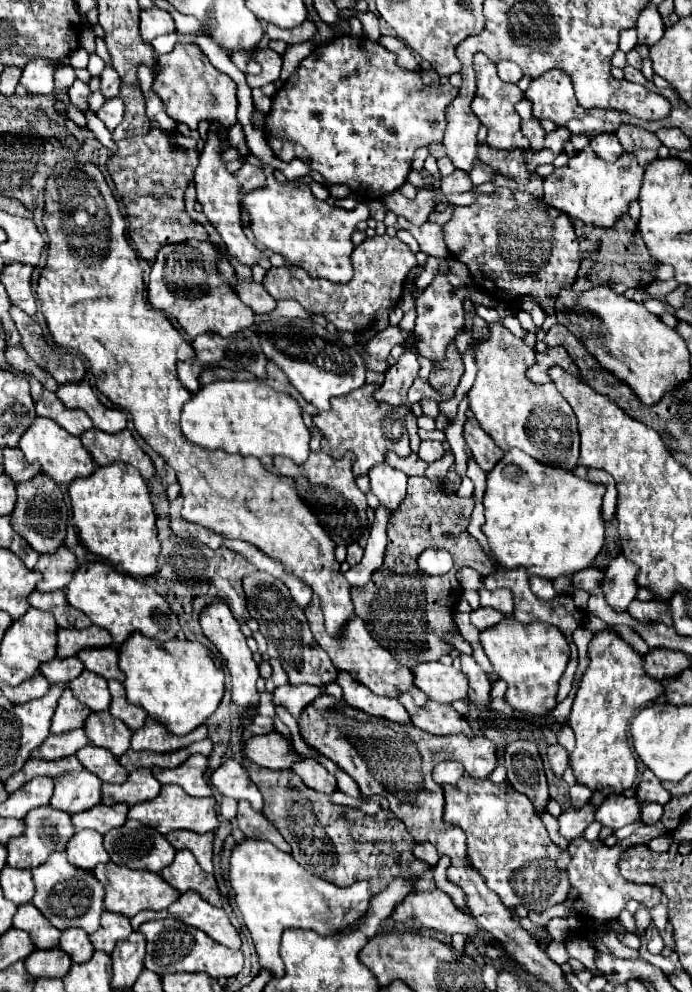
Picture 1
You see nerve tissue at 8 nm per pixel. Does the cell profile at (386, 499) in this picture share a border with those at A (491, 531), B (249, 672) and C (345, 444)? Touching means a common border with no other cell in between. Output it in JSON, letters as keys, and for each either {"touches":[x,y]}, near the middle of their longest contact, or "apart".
{"A":"apart","B":"apart","C":{"touches":[374,466]}}

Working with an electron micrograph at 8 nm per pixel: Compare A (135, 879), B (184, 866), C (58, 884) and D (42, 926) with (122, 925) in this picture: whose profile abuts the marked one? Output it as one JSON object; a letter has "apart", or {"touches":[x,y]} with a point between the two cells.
{"A":{"touches":[117,913]},"B":"apart","C":{"touches":[99,922]},"D":"apart"}

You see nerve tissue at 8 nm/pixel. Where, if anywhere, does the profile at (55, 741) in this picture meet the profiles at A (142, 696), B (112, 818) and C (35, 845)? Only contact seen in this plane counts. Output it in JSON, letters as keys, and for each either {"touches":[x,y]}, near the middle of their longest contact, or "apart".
{"A":"apart","B":"apart","C":"apart"}

